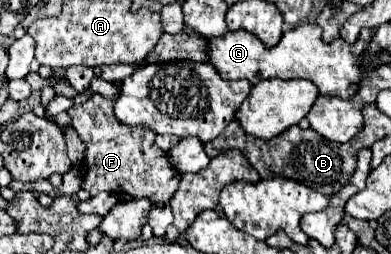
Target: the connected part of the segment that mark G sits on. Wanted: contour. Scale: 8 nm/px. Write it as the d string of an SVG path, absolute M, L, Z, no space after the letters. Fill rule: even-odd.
M305 23L305 25L297 25L295 29L291 31L285 31L281 35L281 41L267 49L253 33L247 33L247 31L229 31L227 35L223 37L217 37L217 39L211 39L209 41L209 61L217 67L219 75L225 79L225 81L233 81L233 79L247 79L251 81L251 85L257 85L259 81L263 79L271 79L271 77L279 77L279 79L309 79L313 81L319 91L323 95L339 95L339 97L351 97L357 93L357 87L361 83L361 77L365 75L363 73L363 65L361 61L365 59L363 53L367 48L367 39L358 38L355 43L349 45L345 39L335 39L333 43L325 43L321 39L321 31L319 31L319 25L317 23Z

